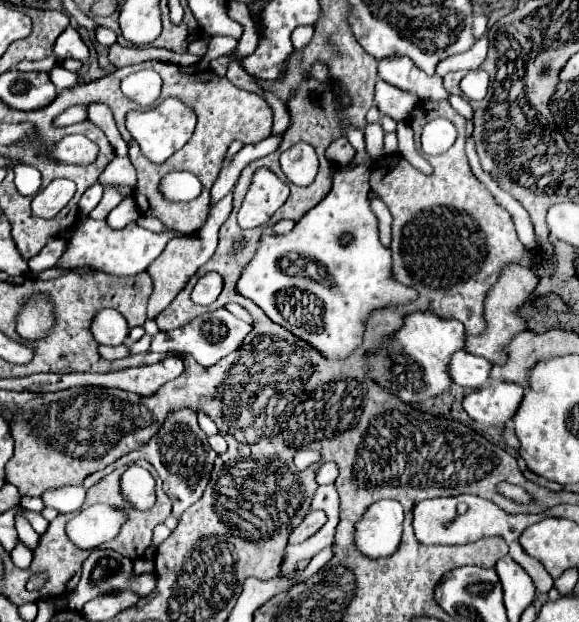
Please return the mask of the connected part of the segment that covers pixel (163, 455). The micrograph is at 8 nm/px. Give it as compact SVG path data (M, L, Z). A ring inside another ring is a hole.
M178 408L178 410L174 410L174 412L166 418L166 422L162 424L160 432L158 432L146 446L142 446L140 450L136 450L136 452L132 452L132 454L122 456L118 462L106 466L106 468L100 470L100 472L90 474L90 476L84 480L82 486L84 486L84 488L90 488L90 486L94 486L102 476L110 474L114 468L132 464L132 462L136 462L138 458L148 460L148 462L158 470L160 478L164 480L164 490L166 490L166 494L168 494L170 500L172 500L172 512L170 512L170 516L166 518L164 524L166 524L170 530L174 530L174 528L178 526L178 520L180 520L182 512L184 512L188 506L192 506L192 504L202 496L202 492L204 492L204 488L206 488L206 484L208 484L208 480L210 480L210 470L212 470L214 458L216 458L216 452L210 448L206 434L204 434L204 432L200 430L200 426L198 426L196 412L194 412L192 408Z

